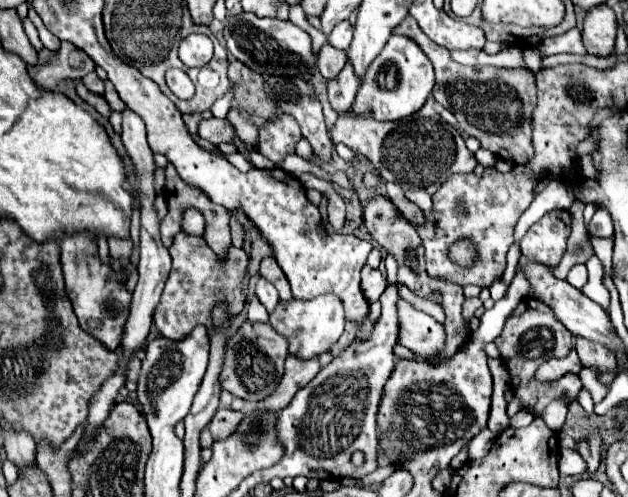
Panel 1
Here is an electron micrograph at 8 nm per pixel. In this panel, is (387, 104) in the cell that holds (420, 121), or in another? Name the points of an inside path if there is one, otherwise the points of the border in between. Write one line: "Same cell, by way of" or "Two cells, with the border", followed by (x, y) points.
Two cells, with the border (343, 116), (351, 118), (371, 117), (379, 122), (399, 121), (401, 118), (411, 117), (411, 114), (418, 112), (427, 101), (427, 98), (431, 96)

